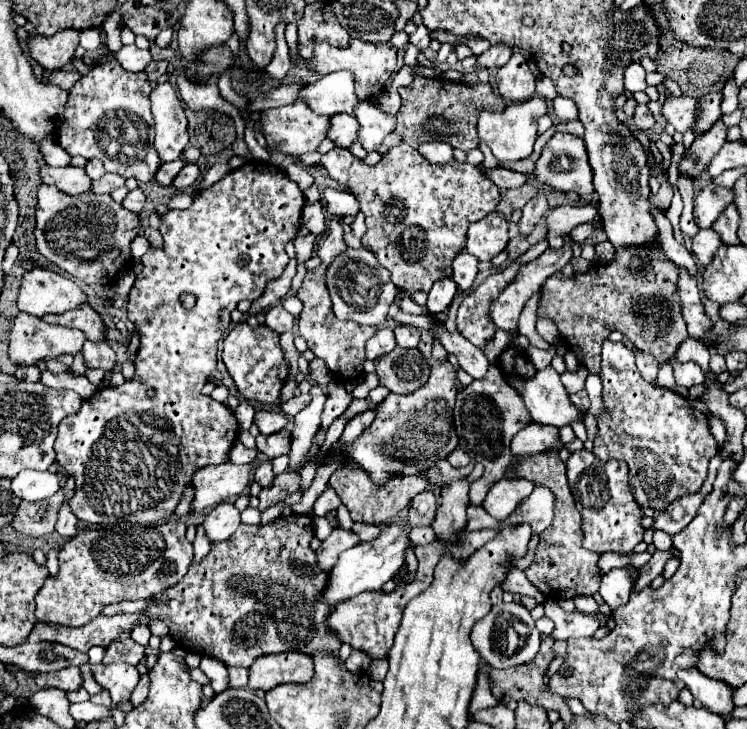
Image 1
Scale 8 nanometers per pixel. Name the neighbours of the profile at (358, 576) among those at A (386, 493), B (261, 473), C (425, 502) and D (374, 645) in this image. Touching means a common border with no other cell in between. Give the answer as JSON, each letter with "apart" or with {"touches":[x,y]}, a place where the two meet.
{"A":{"touches":[391,518]},"B":"apart","C":{"touches":[408,521]},"D":{"touches":[356,595]}}

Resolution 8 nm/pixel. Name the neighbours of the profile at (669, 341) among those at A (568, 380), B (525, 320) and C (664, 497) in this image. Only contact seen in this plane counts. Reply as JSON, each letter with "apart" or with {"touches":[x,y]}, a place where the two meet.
{"A":{"touches":[585,367]},"B":{"touches":[538,302]},"C":{"touches":[601,356]}}

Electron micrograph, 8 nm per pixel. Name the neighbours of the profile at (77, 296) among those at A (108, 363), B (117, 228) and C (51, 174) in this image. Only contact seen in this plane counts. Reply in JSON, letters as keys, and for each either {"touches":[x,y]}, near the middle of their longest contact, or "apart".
{"A":"apart","B":{"touches":[67,275]},"C":"apart"}

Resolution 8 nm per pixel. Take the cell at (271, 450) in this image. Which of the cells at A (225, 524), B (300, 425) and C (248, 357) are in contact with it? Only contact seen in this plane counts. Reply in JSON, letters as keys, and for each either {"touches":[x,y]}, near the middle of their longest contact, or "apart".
{"A":"apart","B":{"touches":[291,440]},"C":"apart"}

